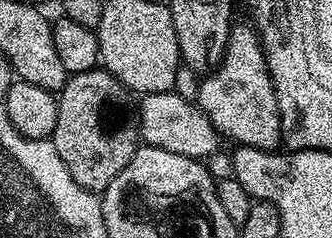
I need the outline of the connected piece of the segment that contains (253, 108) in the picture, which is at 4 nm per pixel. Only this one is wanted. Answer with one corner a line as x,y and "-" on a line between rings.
234,24
229,30
229,42
221,62
208,75
200,78
201,86
197,89
196,104
205,112
207,119
217,129
222,138
230,137
237,145
250,145
256,149
276,150
282,144
281,116
277,106
277,94
273,91
273,80
265,62
265,52
261,38
257,36
252,24

